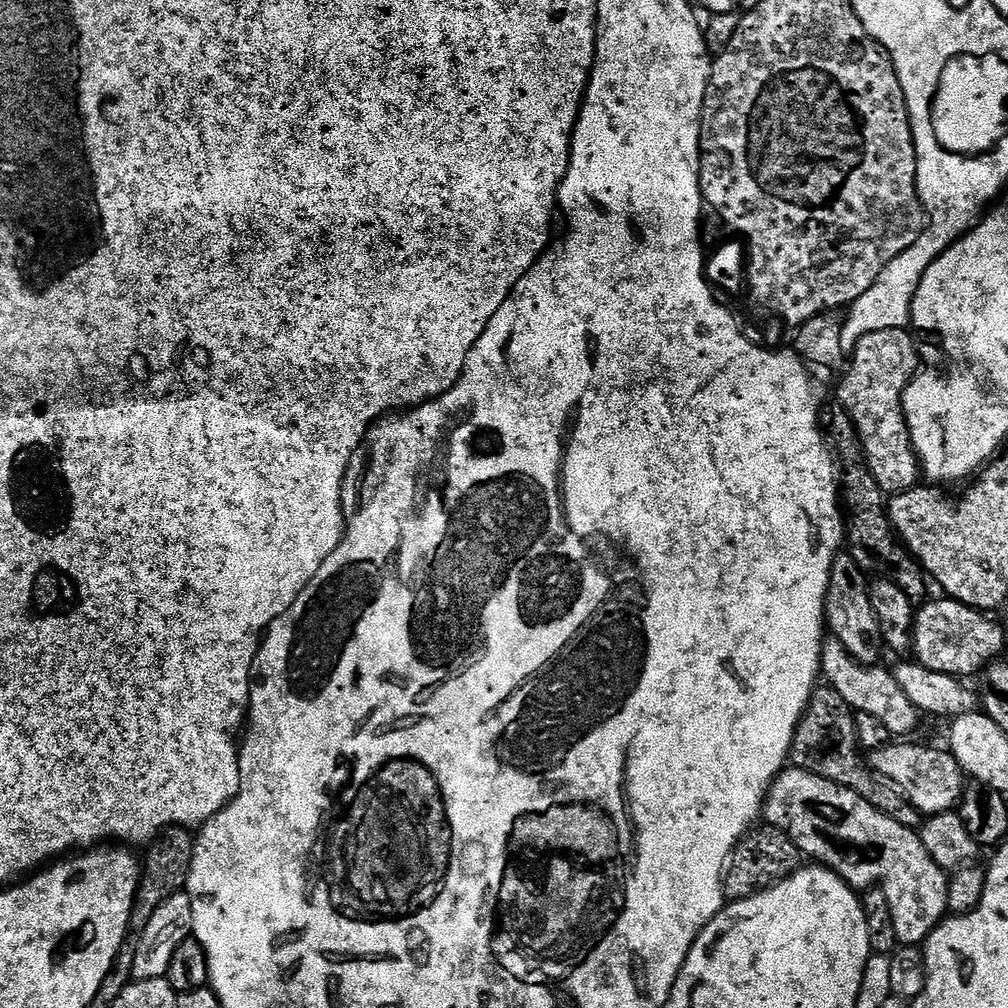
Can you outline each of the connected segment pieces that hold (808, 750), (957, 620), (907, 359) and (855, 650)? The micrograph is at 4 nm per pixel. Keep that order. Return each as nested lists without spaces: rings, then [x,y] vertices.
[[[826,684],[817,687],[812,693],[811,702],[804,717],[796,728],[795,740],[789,752],[789,761],[796,768],[818,774],[843,788],[854,790],[860,797],[866,799],[878,810],[882,810],[896,822],[901,822],[907,828],[916,830],[923,825],[924,818],[915,807],[906,800],[899,791],[882,781],[872,771],[867,759],[863,758],[859,745],[854,710],[837,691]]]
[[[939,598],[940,600],[929,599],[927,603],[917,611],[916,624],[912,628],[912,647],[915,659],[924,668],[935,672],[941,672],[947,676],[965,678],[983,673],[988,665],[997,659],[996,656],[1004,648],[1004,632],[991,620],[991,615],[985,614],[979,608],[971,608],[951,598]]]
[[[903,328],[866,334],[866,338],[859,340],[851,349],[848,369],[840,380],[838,402],[855,422],[863,459],[885,494],[908,492],[917,487],[919,480],[916,479],[922,476],[920,462],[912,449],[902,403],[908,383],[918,371],[917,352],[918,344],[913,333]]]
[[[851,555],[837,556],[828,587],[826,624],[831,635],[842,642],[845,650],[858,663],[865,666],[876,666],[881,663],[880,655],[886,652],[886,645],[880,623],[874,614],[874,606],[870,602],[869,583],[869,577],[852,561]]]

